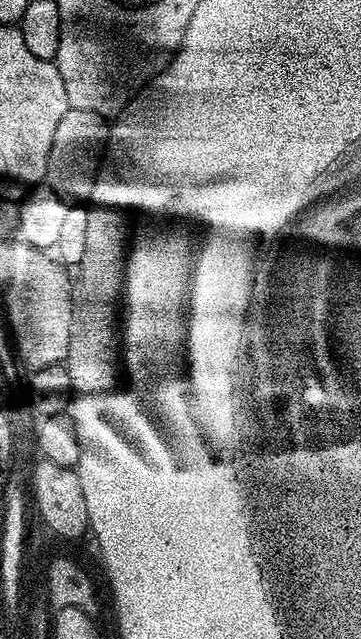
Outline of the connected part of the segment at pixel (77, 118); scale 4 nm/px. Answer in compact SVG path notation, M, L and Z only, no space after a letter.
M88 106L82 108L69 107L68 112L62 114L62 122L58 122L57 128L54 129L54 143L50 146L46 184L47 187L54 190L54 194L58 194L61 200L65 202L91 201L96 174L100 171L102 161L106 156L108 133L110 131L109 121L104 121L96 112L99 111Z

